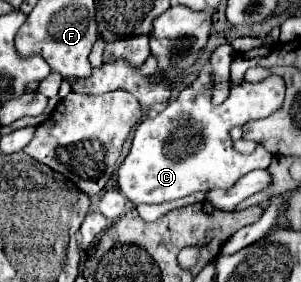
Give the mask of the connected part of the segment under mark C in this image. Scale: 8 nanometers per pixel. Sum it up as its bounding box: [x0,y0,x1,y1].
[117,70,285,206]

